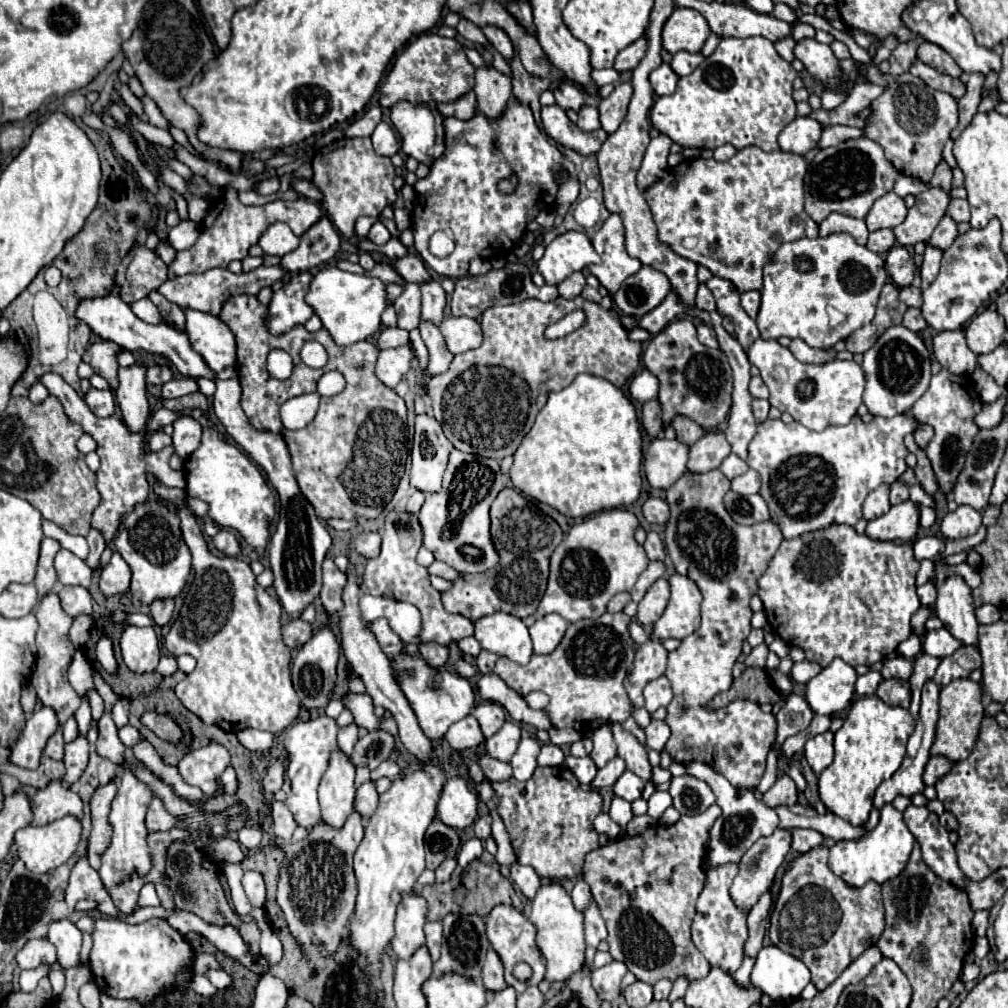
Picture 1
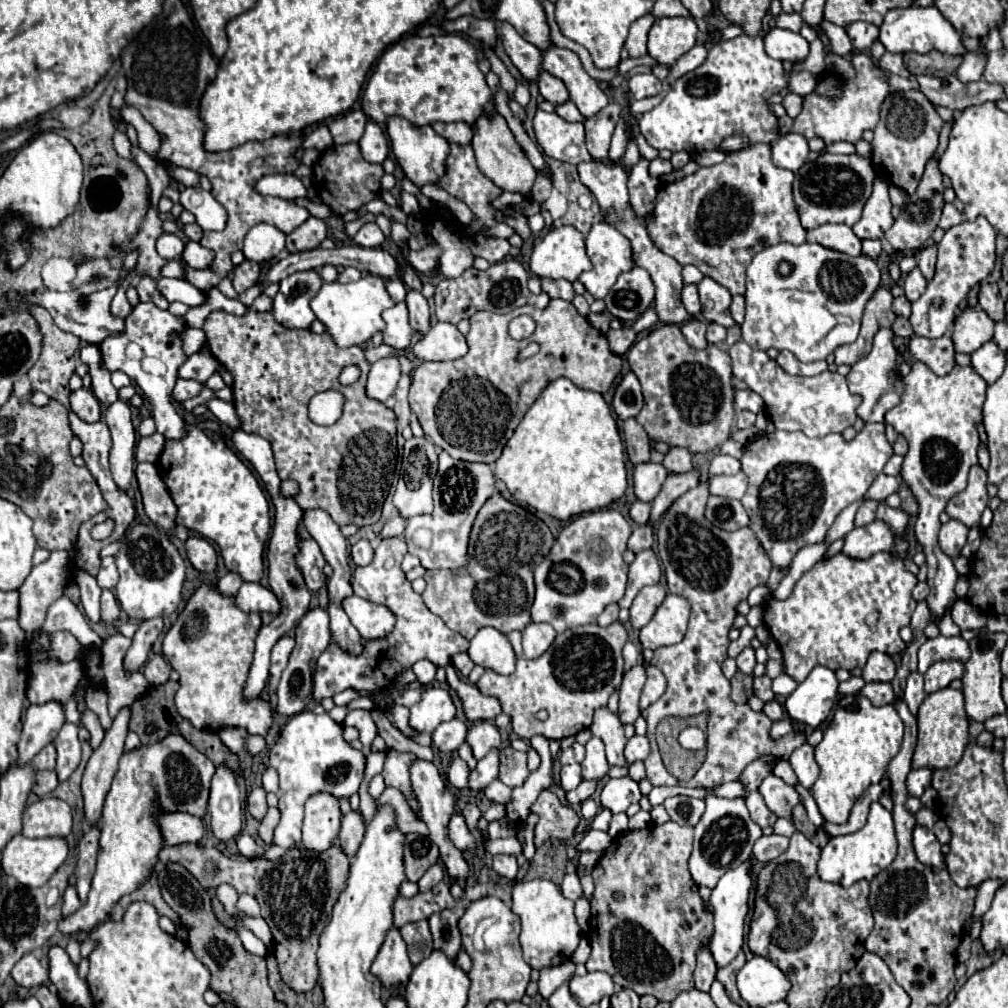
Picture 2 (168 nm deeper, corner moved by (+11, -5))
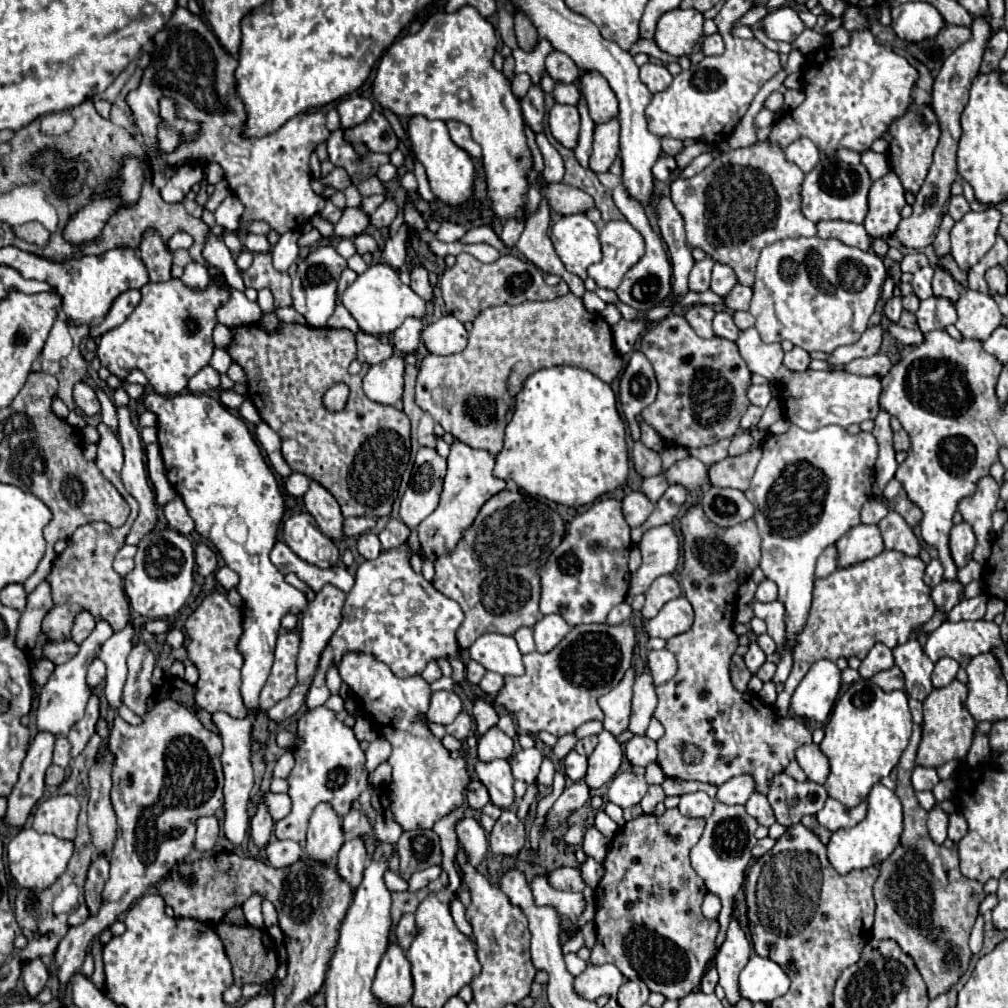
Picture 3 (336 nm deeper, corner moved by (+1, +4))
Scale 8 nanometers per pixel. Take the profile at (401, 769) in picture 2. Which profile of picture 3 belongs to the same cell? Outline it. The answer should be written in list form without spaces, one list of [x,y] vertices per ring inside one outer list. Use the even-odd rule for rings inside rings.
[[[348,652],[338,664],[342,680],[348,684],[366,716],[372,718],[376,732],[392,744],[388,764],[392,766],[392,782],[386,796],[394,820],[402,830],[430,830],[436,820],[464,804],[464,788],[470,782],[468,762],[452,758],[442,742],[430,732],[426,712],[430,706],[430,684],[422,676],[396,678],[392,670],[372,654]]]

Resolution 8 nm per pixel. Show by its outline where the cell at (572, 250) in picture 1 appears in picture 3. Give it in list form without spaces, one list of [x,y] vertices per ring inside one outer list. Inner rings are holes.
[[[586,214],[562,216],[552,224],[552,244],[566,270],[586,280],[586,268],[600,262],[598,228]]]

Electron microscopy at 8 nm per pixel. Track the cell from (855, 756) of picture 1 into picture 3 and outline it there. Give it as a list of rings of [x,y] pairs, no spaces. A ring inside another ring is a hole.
[[[860,678],[838,698],[824,728],[820,750],[830,760],[830,776],[824,784],[828,794],[852,808],[866,800],[870,788],[898,764],[912,734],[912,716],[904,690],[884,692],[872,680]]]

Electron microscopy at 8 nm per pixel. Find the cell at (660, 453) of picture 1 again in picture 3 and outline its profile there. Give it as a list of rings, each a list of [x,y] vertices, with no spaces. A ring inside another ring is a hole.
[[[658,474],[658,476],[652,476],[652,478],[644,478],[644,482],[642,482],[644,496],[654,504],[660,500],[660,496],[666,492],[666,488],[668,488],[668,482],[666,482],[664,474]]]

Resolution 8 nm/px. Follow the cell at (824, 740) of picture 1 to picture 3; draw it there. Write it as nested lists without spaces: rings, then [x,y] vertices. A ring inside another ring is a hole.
[[[806,744],[796,750],[796,762],[806,772],[808,780],[816,784],[824,784],[830,774],[828,758],[822,754],[822,750],[816,744]]]

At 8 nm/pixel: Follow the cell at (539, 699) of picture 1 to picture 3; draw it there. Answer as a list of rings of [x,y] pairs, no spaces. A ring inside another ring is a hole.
[[[502,714],[502,716],[500,716],[498,728],[500,728],[504,734],[508,734],[510,738],[516,738],[516,736],[518,736],[518,732],[516,732],[516,726],[514,726],[514,722],[512,722],[512,718],[510,718],[508,714]]]

